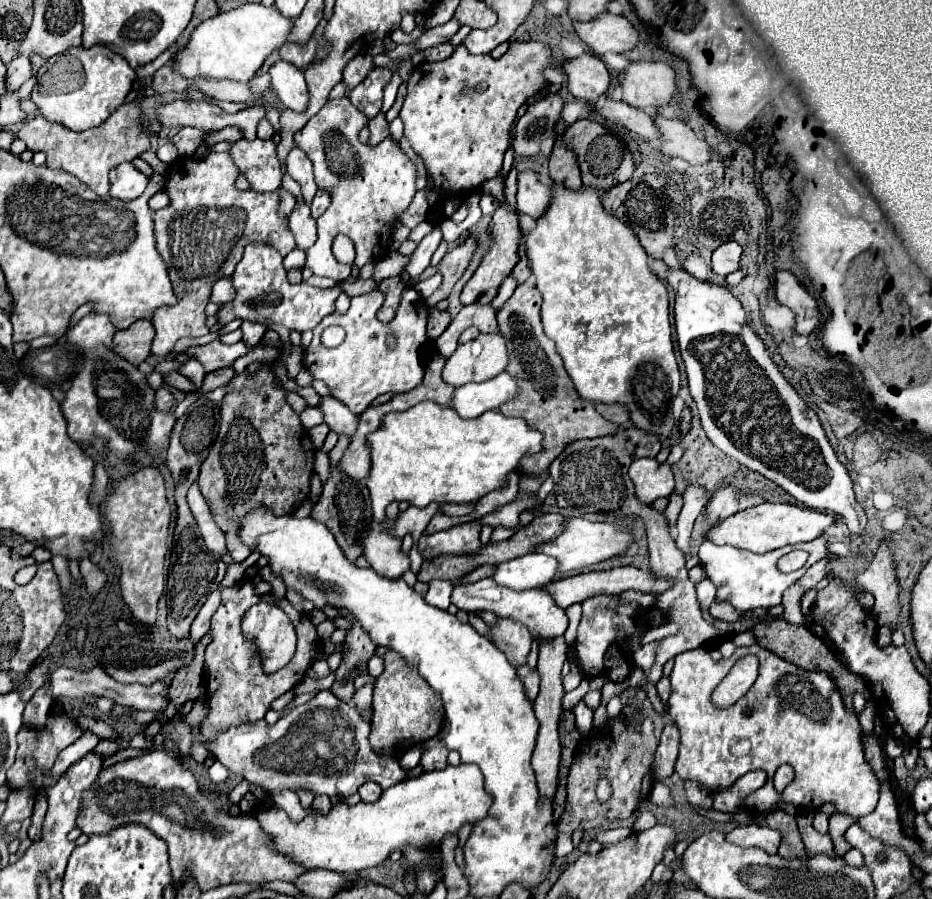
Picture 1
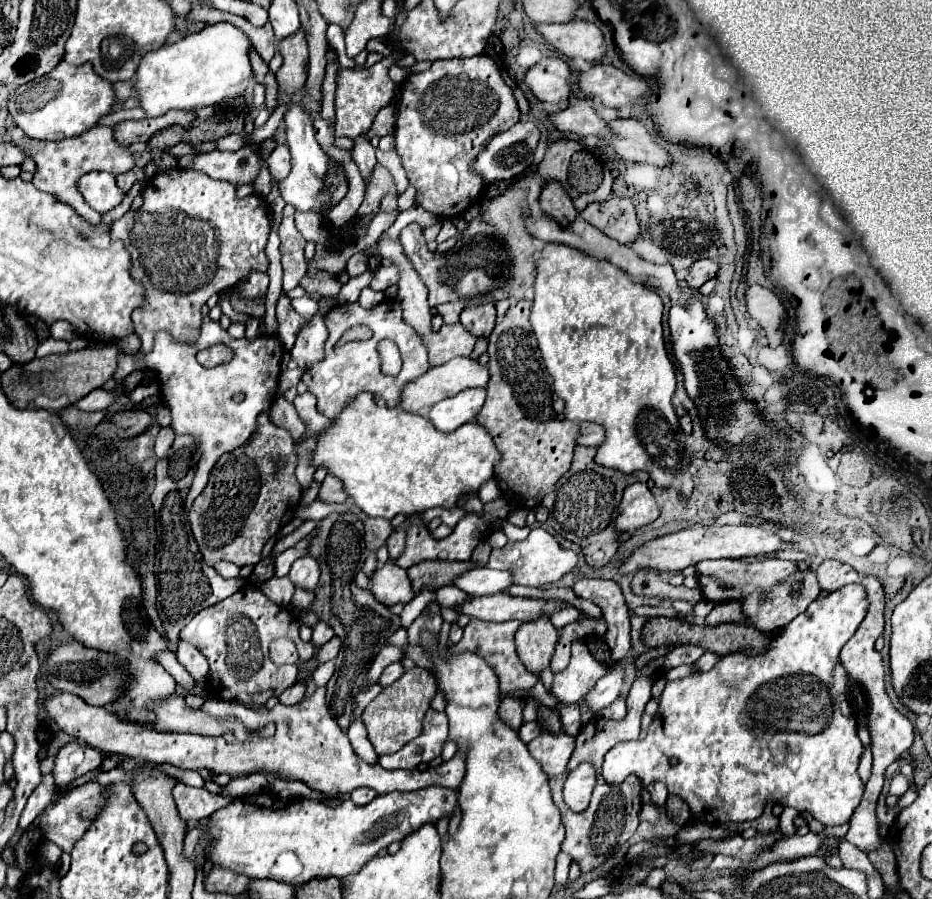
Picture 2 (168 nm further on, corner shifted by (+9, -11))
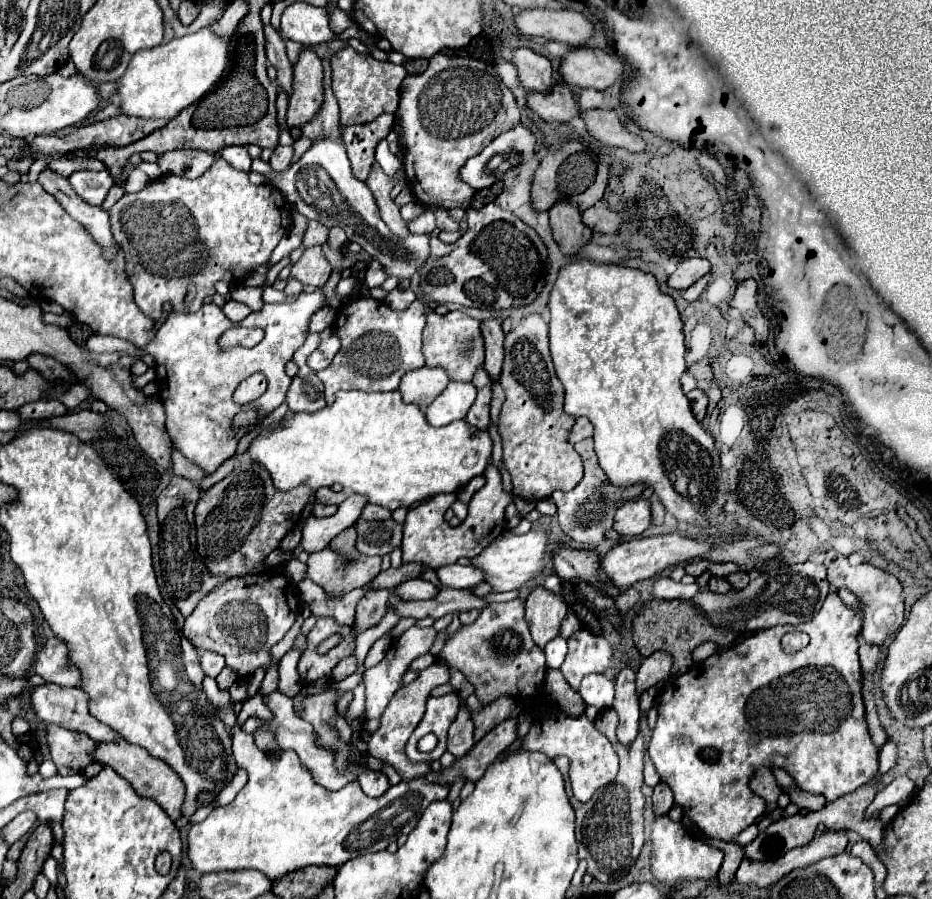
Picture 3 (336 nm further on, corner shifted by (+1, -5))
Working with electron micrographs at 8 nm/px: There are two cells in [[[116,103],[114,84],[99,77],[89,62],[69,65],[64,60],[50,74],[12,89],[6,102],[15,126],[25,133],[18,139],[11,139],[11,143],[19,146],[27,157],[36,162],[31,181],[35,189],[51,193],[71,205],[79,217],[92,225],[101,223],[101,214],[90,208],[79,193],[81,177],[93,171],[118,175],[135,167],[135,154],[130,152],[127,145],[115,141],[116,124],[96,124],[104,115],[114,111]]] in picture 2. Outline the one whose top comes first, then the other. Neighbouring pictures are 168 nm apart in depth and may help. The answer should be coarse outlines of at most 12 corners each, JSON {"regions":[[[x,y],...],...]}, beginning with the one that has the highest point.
{"regions":[[[63,60],[12,89],[28,137],[61,141],[114,111],[114,84]],[[116,124],[79,137],[11,143],[36,162],[35,189],[101,223],[79,193],[93,171],[133,170],[136,156],[115,141]]]}

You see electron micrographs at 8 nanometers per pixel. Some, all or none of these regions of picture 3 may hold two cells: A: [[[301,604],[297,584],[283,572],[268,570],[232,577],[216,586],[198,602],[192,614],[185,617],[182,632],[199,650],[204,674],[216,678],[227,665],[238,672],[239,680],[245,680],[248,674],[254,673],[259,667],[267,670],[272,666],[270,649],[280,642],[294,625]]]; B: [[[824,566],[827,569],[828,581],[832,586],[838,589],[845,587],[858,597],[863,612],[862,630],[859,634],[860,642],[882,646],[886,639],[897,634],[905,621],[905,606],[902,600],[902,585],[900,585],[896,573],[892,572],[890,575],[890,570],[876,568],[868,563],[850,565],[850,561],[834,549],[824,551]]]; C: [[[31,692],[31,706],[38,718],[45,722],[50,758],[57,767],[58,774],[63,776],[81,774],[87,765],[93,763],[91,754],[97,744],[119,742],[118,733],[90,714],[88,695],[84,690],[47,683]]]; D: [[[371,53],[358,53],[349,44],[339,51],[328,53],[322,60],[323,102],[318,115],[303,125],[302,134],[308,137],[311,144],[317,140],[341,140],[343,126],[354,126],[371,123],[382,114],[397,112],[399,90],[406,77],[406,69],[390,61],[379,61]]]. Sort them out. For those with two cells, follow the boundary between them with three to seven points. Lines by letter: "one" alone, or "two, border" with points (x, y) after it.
A: two, border (199, 650), (205, 649), (219, 654), (226, 664)
B: one
C: two, border (45, 724), (52, 722), (72, 730), (80, 730), (96, 744)
D: two, border (332, 53), (329, 57), (330, 85), (331, 91), (338, 103), (339, 121), (343, 125)

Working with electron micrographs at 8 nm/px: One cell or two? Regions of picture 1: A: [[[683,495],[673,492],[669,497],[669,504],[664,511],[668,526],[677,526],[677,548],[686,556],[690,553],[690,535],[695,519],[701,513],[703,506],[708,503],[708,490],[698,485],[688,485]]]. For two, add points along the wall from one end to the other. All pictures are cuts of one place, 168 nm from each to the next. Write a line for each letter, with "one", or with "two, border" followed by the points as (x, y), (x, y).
A: two, border (682, 496), (683, 502), (675, 522), (676, 525)

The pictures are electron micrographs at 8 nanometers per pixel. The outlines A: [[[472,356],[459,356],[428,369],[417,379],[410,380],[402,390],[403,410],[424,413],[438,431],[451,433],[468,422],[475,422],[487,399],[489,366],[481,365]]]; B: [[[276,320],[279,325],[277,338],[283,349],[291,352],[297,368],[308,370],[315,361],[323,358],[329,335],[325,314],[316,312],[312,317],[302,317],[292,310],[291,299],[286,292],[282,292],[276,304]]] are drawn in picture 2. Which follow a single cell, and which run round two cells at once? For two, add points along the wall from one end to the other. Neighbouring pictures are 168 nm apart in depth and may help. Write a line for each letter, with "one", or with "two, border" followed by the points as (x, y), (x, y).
A: two, border (486, 388), (479, 386), (463, 388), (456, 394), (439, 400), (425, 414)
B: two, border (307, 318), (297, 330), (291, 351)

